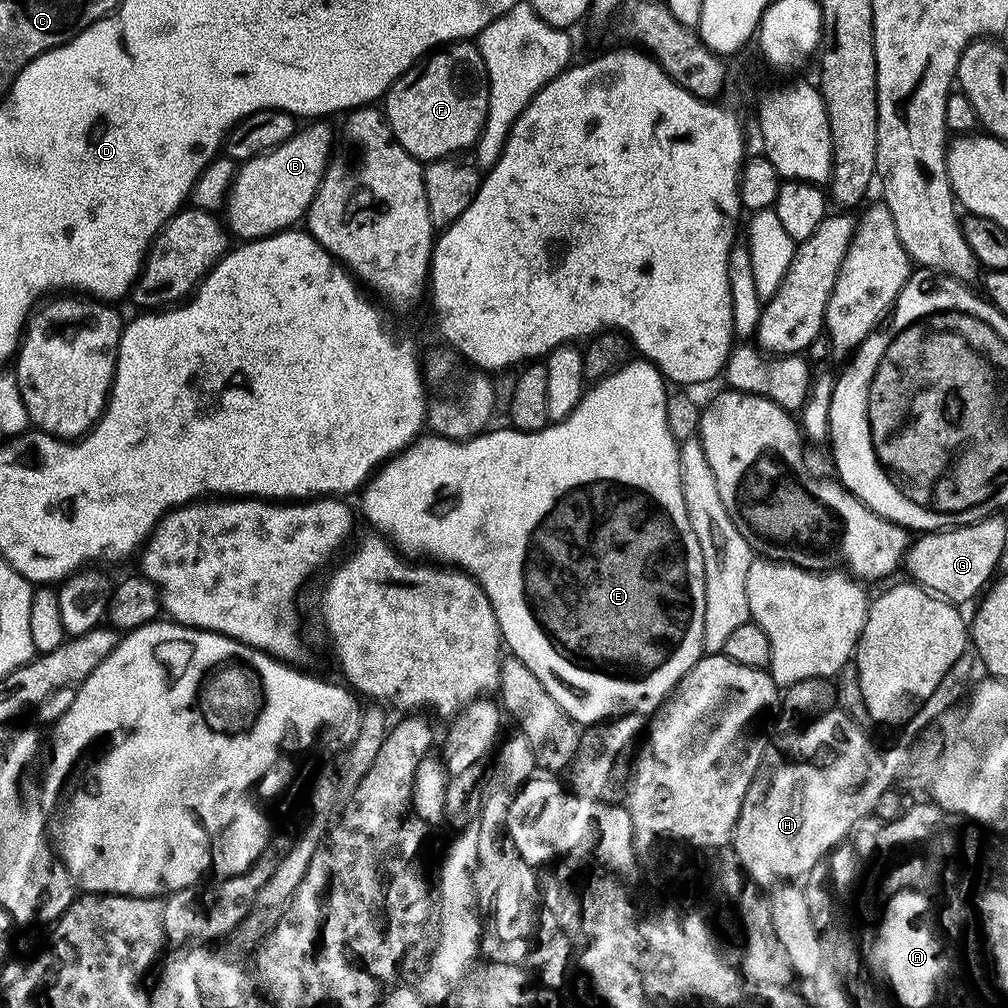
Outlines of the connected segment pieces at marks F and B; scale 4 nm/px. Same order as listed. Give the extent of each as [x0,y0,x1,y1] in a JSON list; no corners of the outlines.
[[382,42,488,162],[226,122,334,241]]

